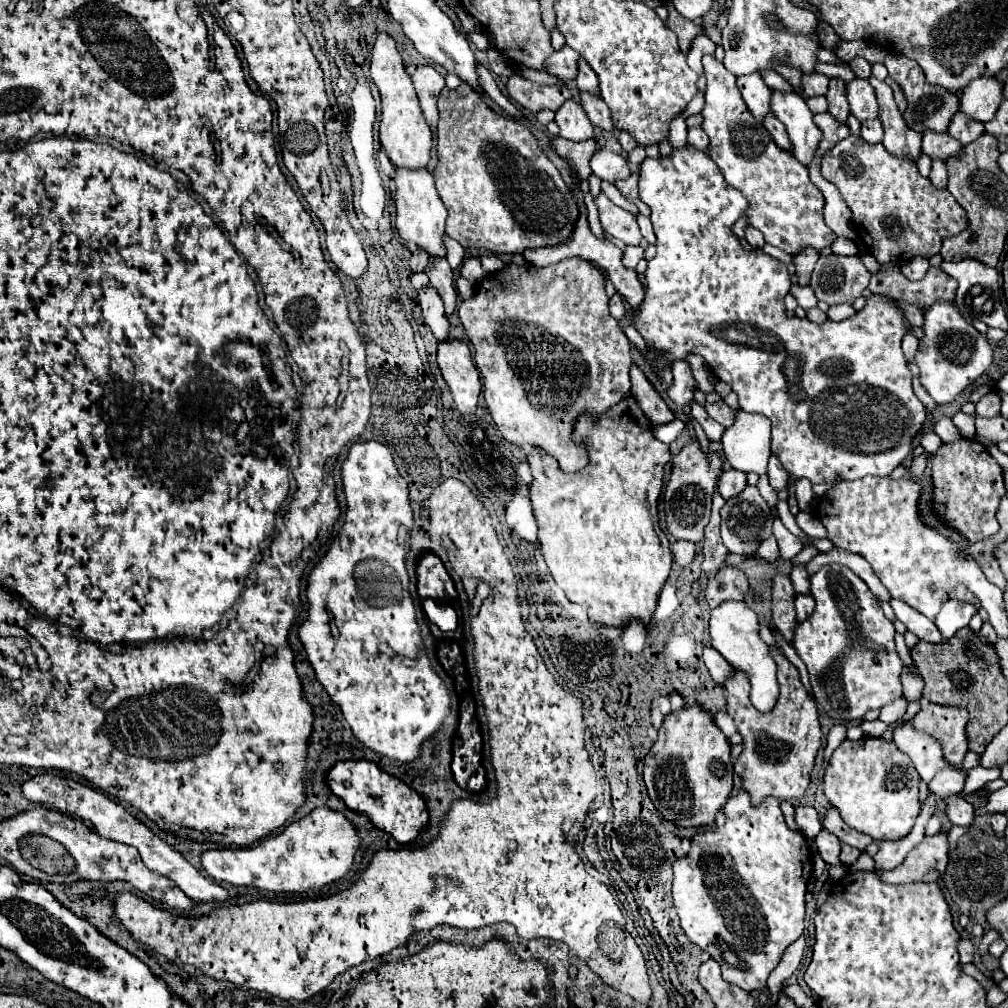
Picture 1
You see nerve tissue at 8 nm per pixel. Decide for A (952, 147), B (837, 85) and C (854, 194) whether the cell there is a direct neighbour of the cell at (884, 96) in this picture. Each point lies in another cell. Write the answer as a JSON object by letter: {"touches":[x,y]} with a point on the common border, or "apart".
{"A":{"touches":[921,145]},"B":"apart","C":{"touches":[895,155]}}

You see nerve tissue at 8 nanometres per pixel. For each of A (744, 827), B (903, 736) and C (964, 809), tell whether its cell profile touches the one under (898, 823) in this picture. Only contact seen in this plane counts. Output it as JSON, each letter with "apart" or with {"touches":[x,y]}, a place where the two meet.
{"A":"apart","B":{"touches":[908,759]},"C":"apart"}

